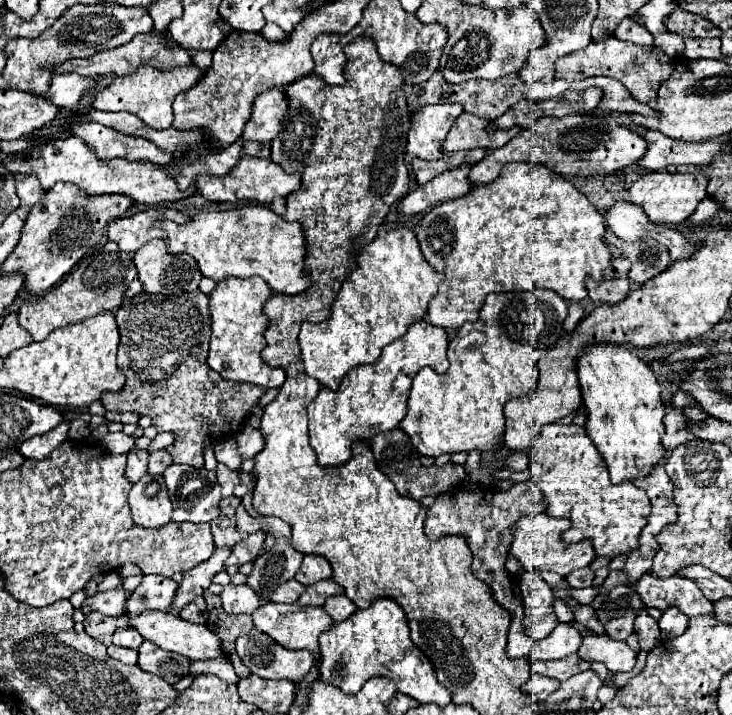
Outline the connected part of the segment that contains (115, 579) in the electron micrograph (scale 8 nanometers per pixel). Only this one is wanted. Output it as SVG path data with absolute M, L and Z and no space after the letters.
M107 573L105 577L103 577L103 581L98 585L98 591L103 591L103 589L119 589L121 587L121 577L119 577L119 573Z

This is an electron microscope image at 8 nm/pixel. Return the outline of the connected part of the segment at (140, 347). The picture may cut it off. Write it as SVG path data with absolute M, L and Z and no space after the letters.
M201 291L183 293L179 297L171 295L149 295L139 293L133 299L125 301L117 311L115 319L121 333L121 345L117 355L117 367L127 377L123 389L115 393L103 393L101 401L109 411L135 411L139 415L149 415L157 431L171 431L177 435L177 441L167 447L175 463L187 463L191 467L203 467L203 439L219 439L233 435L249 411L265 395L265 387L259 385L241 385L235 381L225 381L217 371L209 369L205 357L209 349L211 335L211 315L209 315L209 297Z

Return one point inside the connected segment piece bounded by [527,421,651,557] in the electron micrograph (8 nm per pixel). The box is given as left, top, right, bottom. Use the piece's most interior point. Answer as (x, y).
(567, 467)

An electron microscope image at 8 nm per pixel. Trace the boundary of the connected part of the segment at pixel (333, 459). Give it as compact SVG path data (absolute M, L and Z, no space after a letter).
M427 319L415 321L403 337L383 349L375 363L351 369L337 391L321 389L307 407L311 447L317 453L319 465L345 463L351 457L351 443L355 439L371 439L377 433L395 429L405 417L409 387L417 371L431 367L437 373L445 373L449 367L447 341L449 337L443 327L431 325Z

